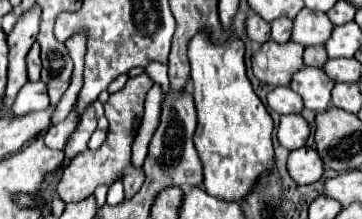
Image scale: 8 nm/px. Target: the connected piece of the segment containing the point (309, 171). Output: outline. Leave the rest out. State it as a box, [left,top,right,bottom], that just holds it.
[288,146,322,184]

